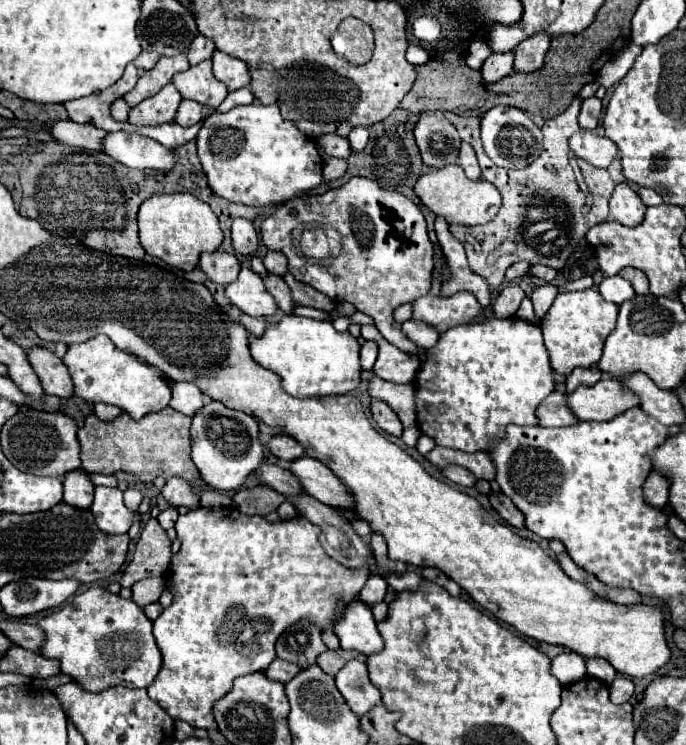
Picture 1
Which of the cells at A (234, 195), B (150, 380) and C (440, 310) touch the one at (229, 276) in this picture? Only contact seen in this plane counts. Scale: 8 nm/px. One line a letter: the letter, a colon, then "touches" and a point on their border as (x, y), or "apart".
A: apart
B: apart
C: apart

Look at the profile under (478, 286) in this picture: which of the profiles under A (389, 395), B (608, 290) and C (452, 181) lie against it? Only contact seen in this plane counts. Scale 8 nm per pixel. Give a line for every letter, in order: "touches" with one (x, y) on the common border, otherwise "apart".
A: apart
B: apart
C: touches (443, 217)

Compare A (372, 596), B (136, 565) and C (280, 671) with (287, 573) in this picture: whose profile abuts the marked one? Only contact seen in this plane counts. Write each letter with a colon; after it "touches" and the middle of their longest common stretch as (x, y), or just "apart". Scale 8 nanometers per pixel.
A: touches (363, 586)
B: touches (169, 566)
C: touches (269, 664)

